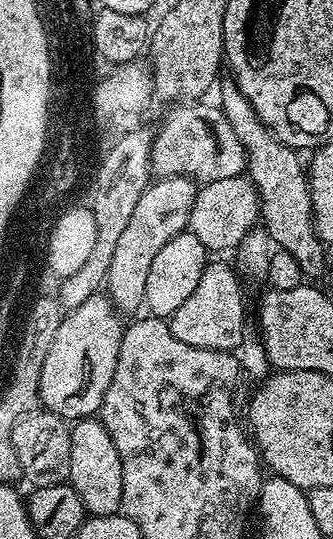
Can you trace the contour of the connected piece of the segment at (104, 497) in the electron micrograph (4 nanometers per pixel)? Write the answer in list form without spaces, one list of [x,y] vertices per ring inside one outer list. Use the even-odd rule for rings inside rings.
[[[96,417],[74,421],[69,435],[71,468],[68,485],[79,492],[79,500],[83,500],[90,515],[107,516],[118,513],[123,496],[123,464],[119,460],[119,452],[115,452],[115,440],[111,440],[107,428]]]

